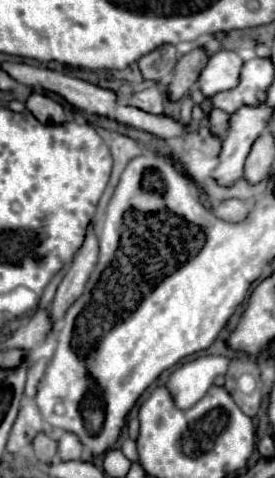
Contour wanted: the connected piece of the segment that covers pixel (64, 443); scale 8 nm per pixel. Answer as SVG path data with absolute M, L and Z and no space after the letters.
M61 433L61 439L59 439L59 457L63 461L71 461L71 459L81 459L81 453L83 453L83 445L81 441L77 441L77 435L75 433Z

